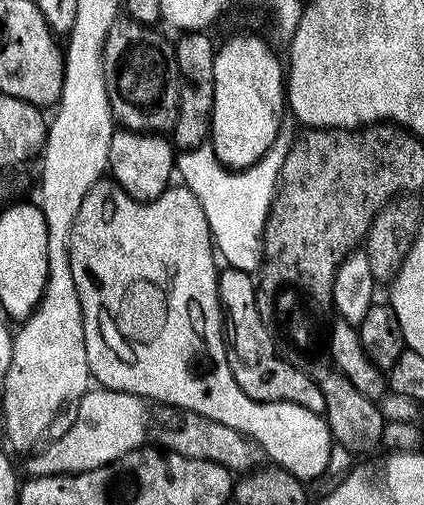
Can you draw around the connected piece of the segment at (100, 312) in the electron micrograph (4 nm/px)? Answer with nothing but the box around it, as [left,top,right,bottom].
[70,183,332,483]

